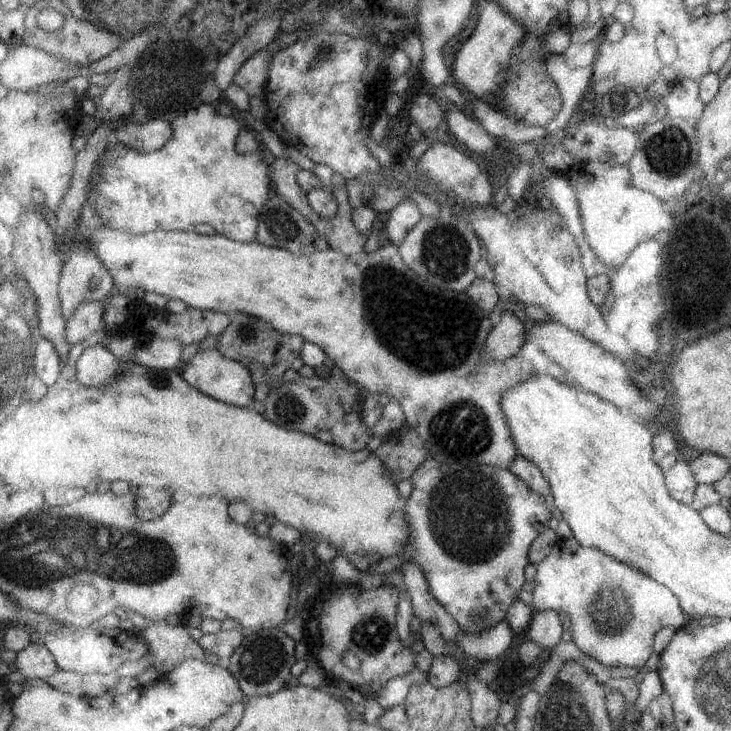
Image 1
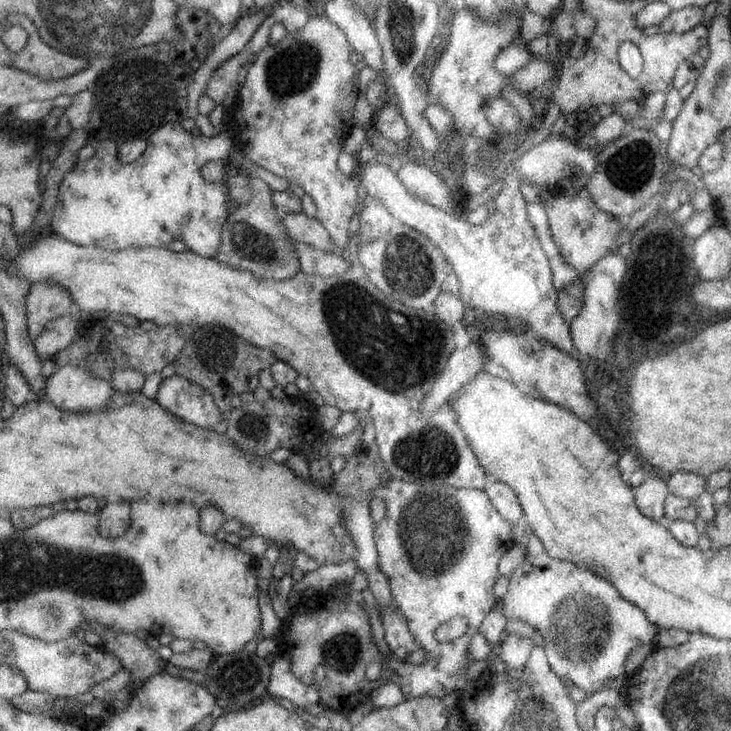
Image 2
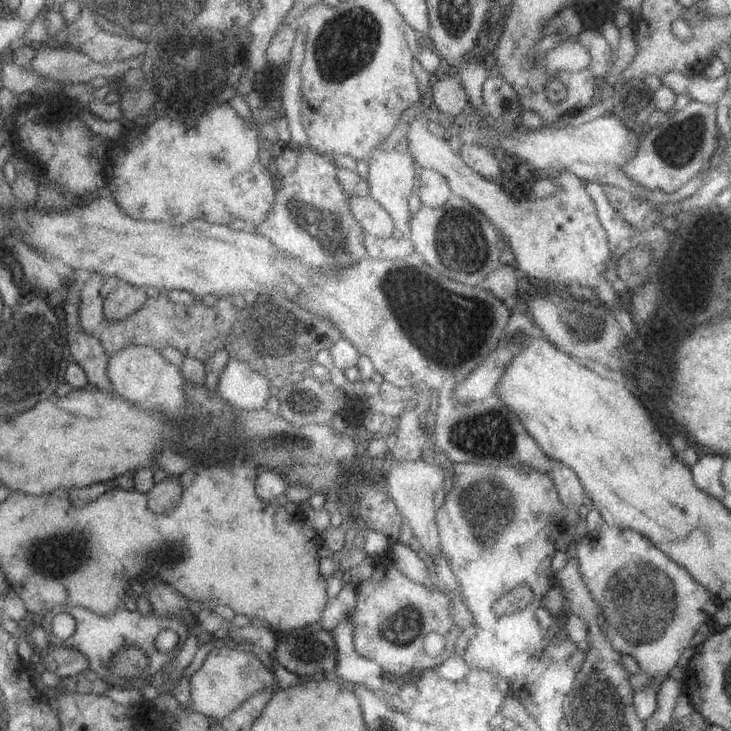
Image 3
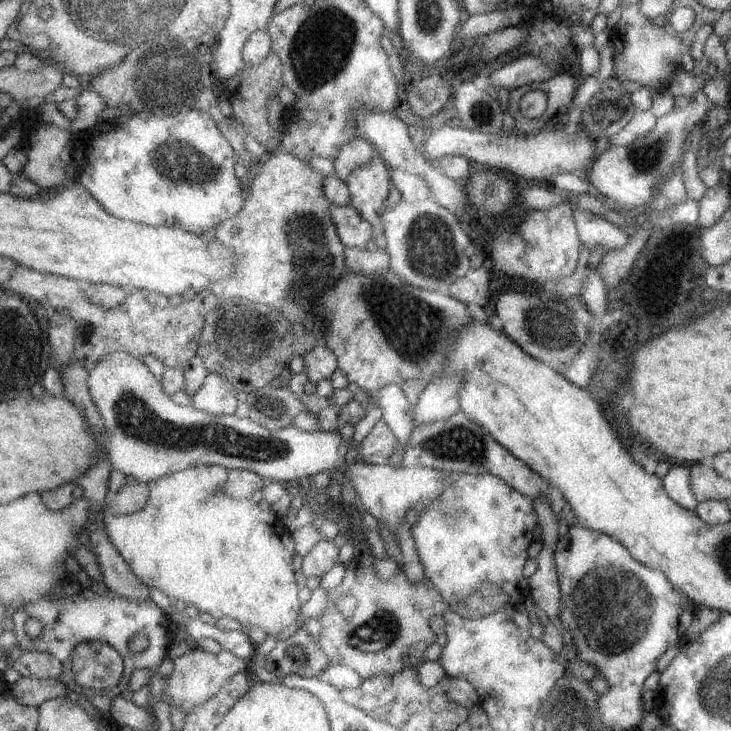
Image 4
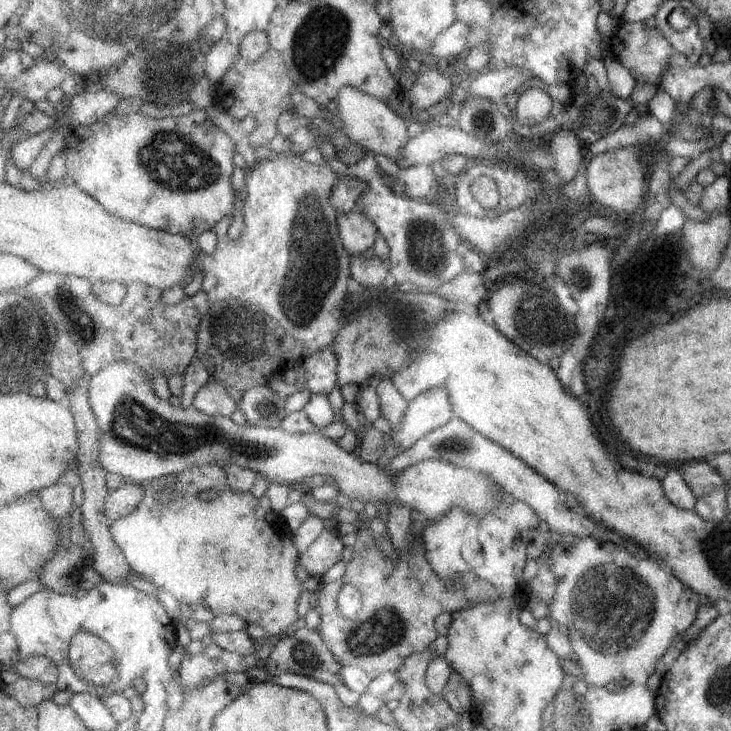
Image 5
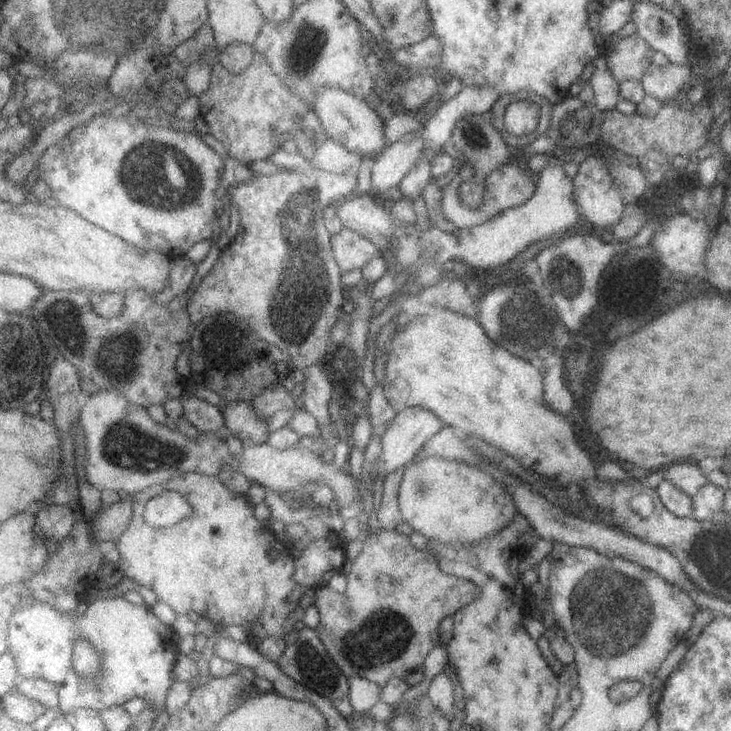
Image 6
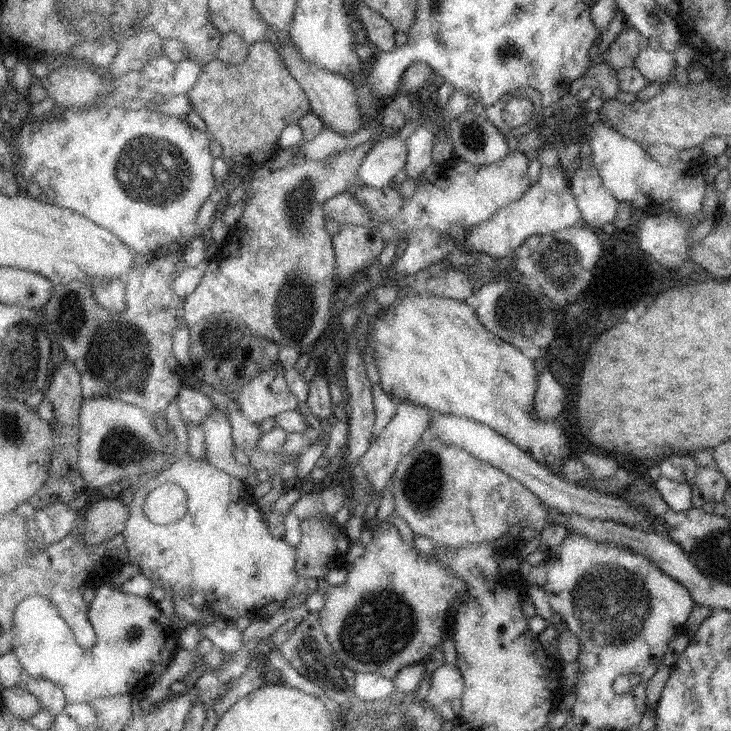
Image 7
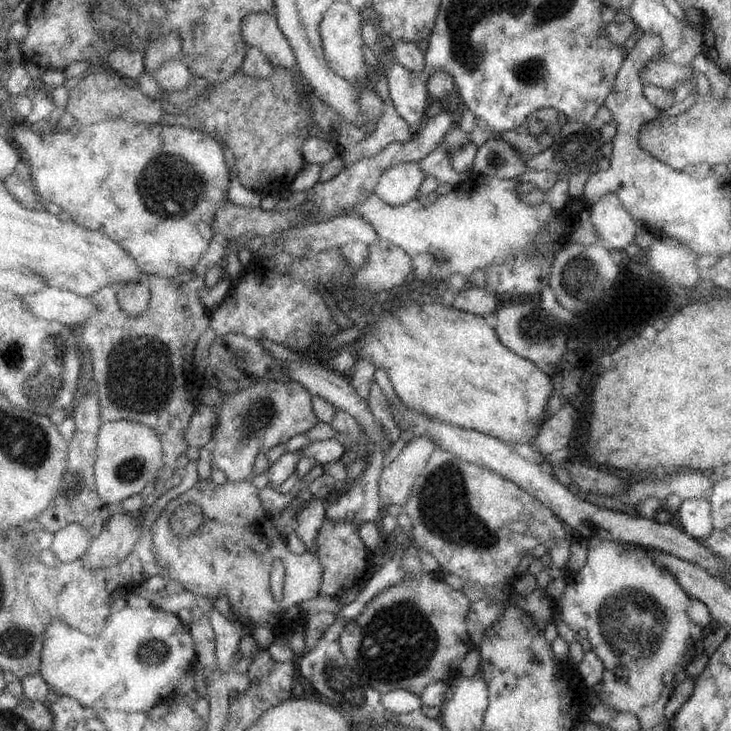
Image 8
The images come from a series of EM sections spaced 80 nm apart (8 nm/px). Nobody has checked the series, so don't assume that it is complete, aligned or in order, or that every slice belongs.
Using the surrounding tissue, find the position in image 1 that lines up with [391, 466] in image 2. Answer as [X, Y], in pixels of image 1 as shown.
[422, 449]

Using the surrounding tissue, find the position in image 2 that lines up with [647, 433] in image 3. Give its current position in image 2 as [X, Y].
[589, 458]

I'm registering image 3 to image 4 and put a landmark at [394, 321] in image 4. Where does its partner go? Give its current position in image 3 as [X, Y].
[419, 315]

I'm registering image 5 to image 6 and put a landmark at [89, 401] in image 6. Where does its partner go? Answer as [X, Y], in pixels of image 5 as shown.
[94, 385]

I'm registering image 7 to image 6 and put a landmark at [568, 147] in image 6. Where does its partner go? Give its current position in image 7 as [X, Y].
[567, 139]

